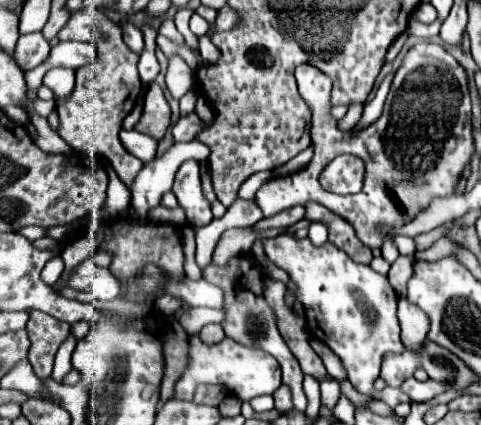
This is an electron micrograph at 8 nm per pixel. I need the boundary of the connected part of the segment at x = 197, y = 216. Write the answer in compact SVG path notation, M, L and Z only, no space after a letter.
M188 159L182 163L182 167L176 173L172 193L178 199L178 205L186 213L188 225L194 229L200 229L212 221L210 203L206 203L206 197L202 195L200 187L200 163L194 159Z

